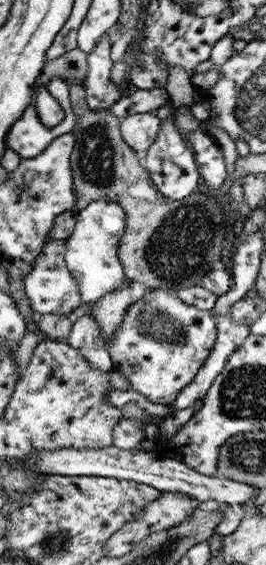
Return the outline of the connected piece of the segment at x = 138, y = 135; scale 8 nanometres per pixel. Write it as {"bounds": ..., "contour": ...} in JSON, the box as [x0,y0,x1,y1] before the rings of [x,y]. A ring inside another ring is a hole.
{"bounds":[121,113,162,152],"contour":[[[140,113],[121,120],[123,141],[135,152],[147,151],[157,139],[162,124],[161,113]]]}

